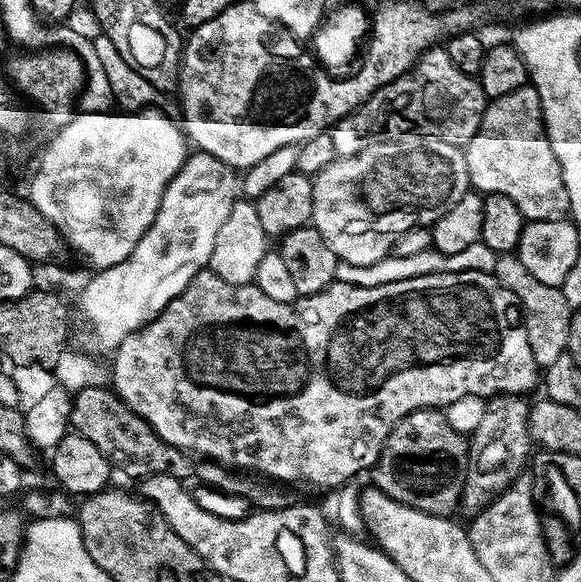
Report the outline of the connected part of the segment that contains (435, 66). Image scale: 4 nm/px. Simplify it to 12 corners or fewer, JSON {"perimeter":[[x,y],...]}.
{"perimeter":[[444,48],[333,123],[338,158],[414,131],[464,148],[480,81]]}

